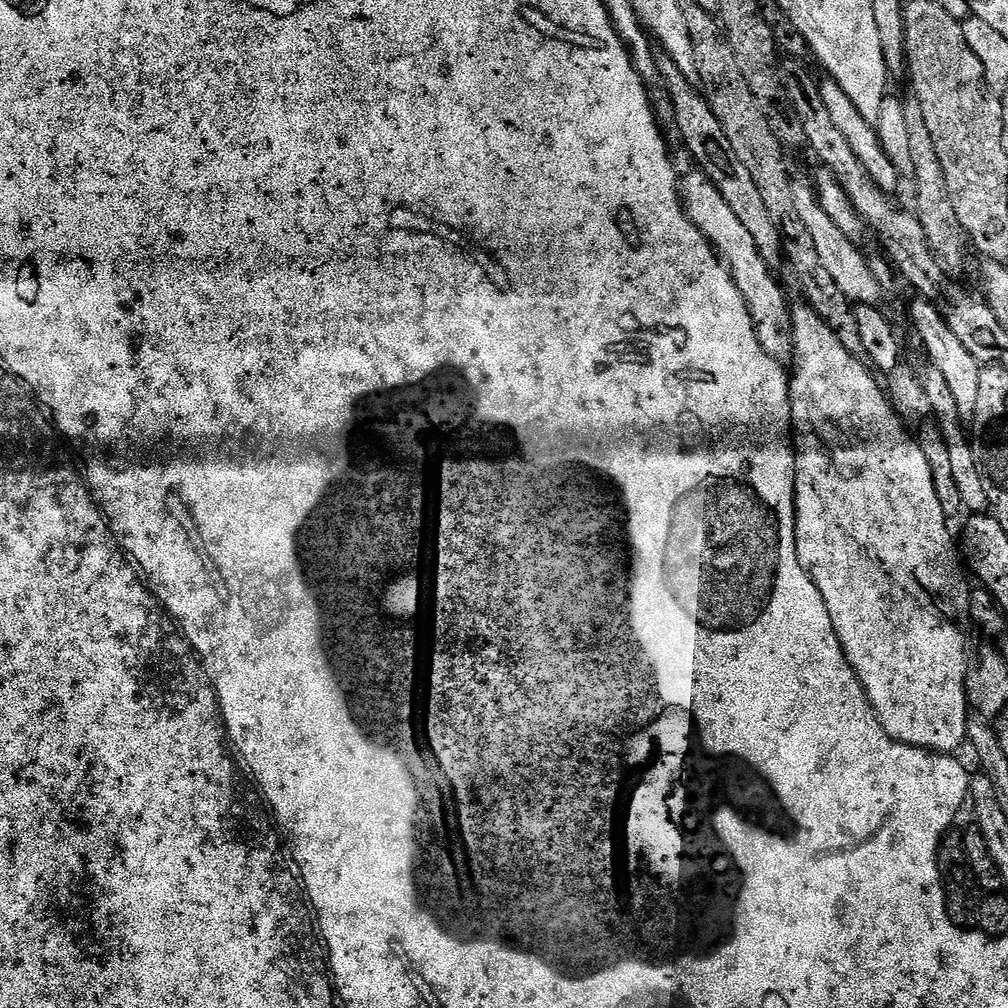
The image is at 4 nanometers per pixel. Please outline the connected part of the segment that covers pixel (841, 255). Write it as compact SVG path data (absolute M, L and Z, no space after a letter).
M793 183L792 190L794 192L794 206L798 210L798 218L802 218L806 231L809 232L814 241L814 247L818 253L818 262L822 262L822 266L826 266L826 270L833 276L834 282L840 287L842 294L846 294L846 298L856 306L879 305L881 303L879 300L883 298L886 288L885 285L878 282L878 278L874 278L874 274L868 265L869 257L863 256L856 249L859 247L853 240L846 238L846 234L842 234L842 230L838 230L838 226L834 226L830 214L826 214L826 210L822 210L822 206L816 197L815 187L811 183Z

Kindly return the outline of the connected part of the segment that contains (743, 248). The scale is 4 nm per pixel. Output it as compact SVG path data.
M693 170L679 177L678 191L680 203L688 220L694 222L696 229L712 243L716 255L720 257L727 268L732 281L738 286L742 298L748 307L748 313L752 319L752 325L756 331L758 342L770 358L781 362L792 359L792 313L790 303L784 298L784 292L780 284L775 280L773 269L768 268L762 260L758 247L754 244L754 237L742 226L730 206L726 204L722 194L709 183L707 177L699 170Z

